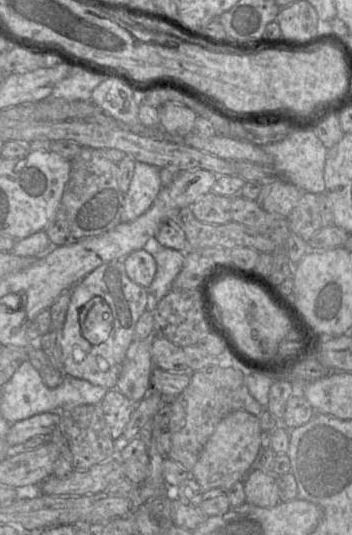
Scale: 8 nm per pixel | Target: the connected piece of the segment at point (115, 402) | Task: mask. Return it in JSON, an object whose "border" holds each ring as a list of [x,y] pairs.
{"border":[[[116,389],[108,390],[100,402],[99,406],[114,440],[117,440],[122,435],[137,403],[129,400]]]}

